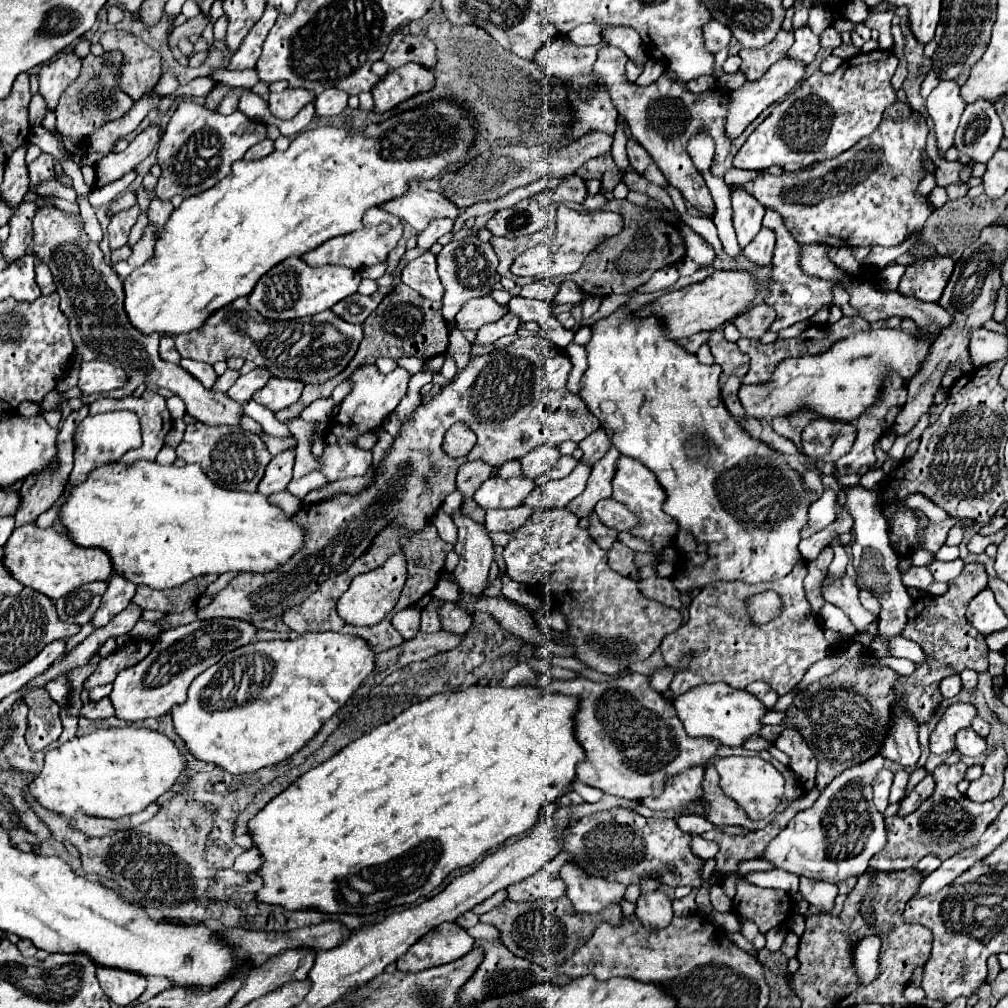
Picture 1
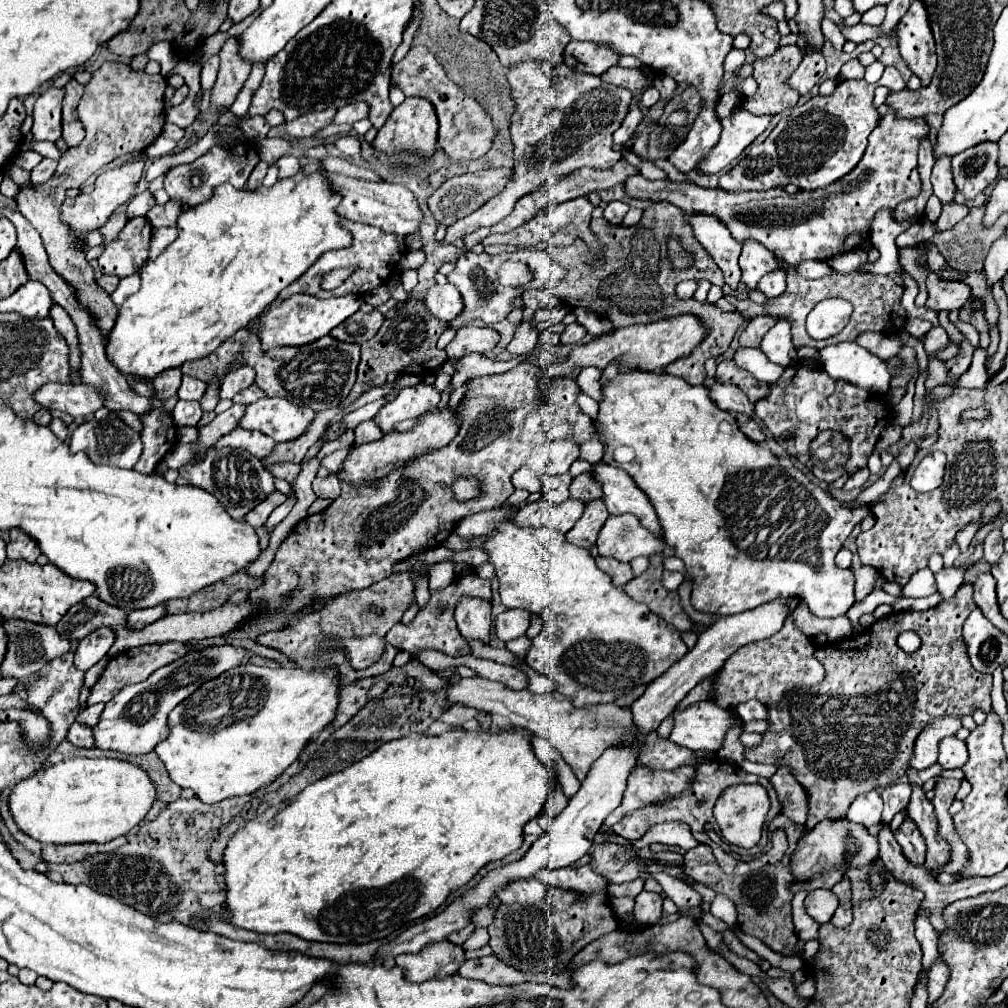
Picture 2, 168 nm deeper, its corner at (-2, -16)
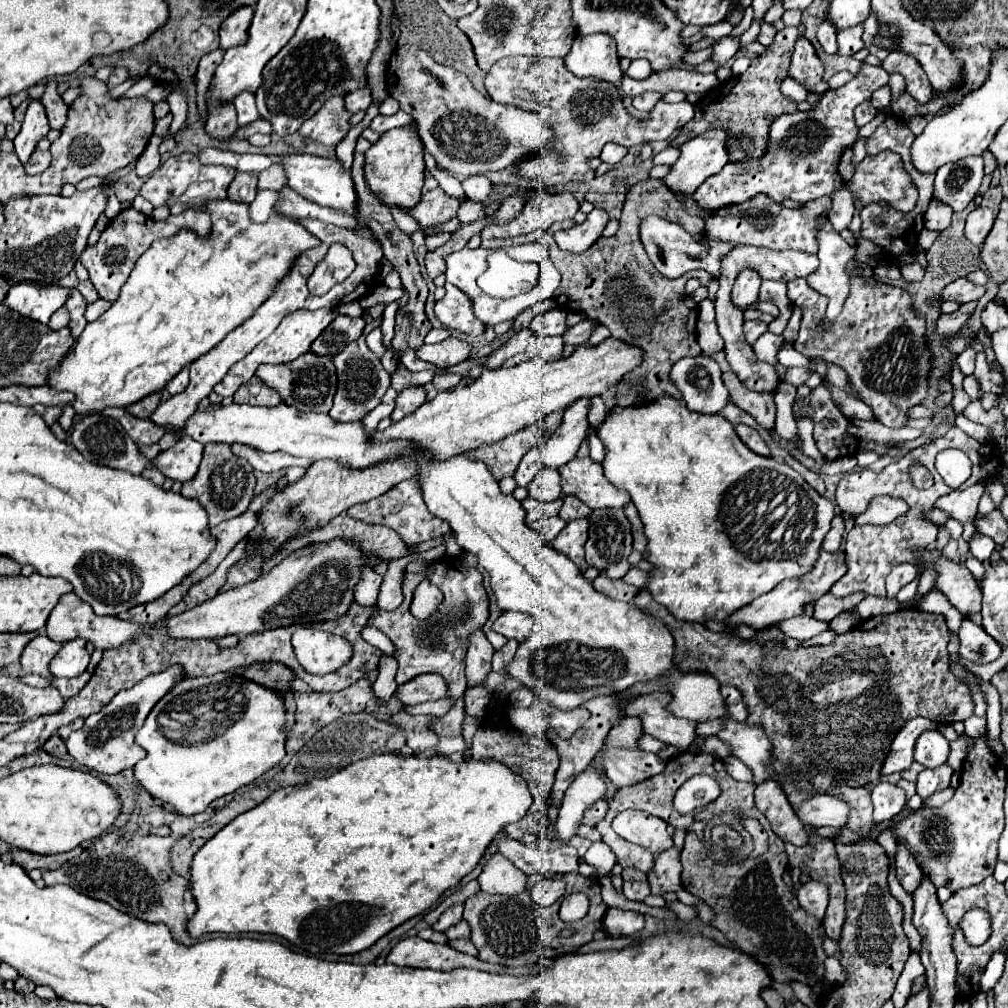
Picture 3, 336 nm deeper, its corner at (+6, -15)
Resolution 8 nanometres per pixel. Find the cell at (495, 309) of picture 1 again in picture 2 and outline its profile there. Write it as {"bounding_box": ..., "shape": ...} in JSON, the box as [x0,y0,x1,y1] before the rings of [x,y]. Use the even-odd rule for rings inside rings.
{"bounding_box":[445,326,499,360],"shape":[[[463,326],[457,330],[455,338],[447,344],[445,352],[449,360],[463,358],[467,354],[487,354],[499,342],[499,334],[493,328],[479,328],[479,326]]]}

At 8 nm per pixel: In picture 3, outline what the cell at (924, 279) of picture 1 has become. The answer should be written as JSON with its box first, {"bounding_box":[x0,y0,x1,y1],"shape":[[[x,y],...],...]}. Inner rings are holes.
{"bounding_box":[941,279,985,303],"shape":[[[957,279],[953,283],[949,283],[943,293],[941,293],[941,299],[947,301],[947,299],[953,299],[957,303],[969,303],[969,301],[977,301],[981,295],[985,293],[985,287],[979,287],[967,279]]]}

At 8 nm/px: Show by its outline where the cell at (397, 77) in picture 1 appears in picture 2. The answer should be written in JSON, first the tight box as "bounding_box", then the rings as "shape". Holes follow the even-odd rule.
{"bounding_box":[373,98,437,158],"shape":[[[405,98],[401,106],[393,110],[387,124],[377,132],[377,138],[373,140],[373,148],[377,148],[383,154],[395,154],[395,152],[411,152],[417,156],[431,158],[437,152],[437,116],[435,108],[421,98]]]}

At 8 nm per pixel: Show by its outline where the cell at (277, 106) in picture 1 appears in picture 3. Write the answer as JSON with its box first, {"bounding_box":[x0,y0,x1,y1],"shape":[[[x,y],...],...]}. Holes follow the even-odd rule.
{"bounding_box":[297,95,351,145],"shape":[[[335,95],[335,97],[331,97],[311,119],[307,119],[307,121],[299,127],[297,133],[299,133],[301,137],[305,137],[305,139],[311,139],[311,141],[317,141],[317,143],[323,143],[323,145],[337,145],[337,143],[345,137],[345,133],[349,131],[349,125],[347,125],[349,117],[351,117],[351,113],[343,107],[343,97],[341,97],[341,95]]]}

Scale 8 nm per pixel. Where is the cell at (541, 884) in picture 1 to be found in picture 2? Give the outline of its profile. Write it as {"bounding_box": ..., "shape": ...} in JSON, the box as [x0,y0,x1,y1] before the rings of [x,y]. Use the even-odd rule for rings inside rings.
{"bounding_box":[497,880,547,904],"shape":[[[513,880],[497,892],[497,898],[507,904],[539,904],[547,898],[547,886],[537,880]]]}

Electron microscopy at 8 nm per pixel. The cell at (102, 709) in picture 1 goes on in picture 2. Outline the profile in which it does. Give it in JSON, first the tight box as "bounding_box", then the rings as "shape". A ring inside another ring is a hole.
{"bounding_box":[67,722,95,748],"shape":[[[77,722],[71,724],[71,730],[67,732],[67,740],[77,748],[93,748],[93,744],[95,744],[91,728],[83,726],[83,724],[77,724]]]}

